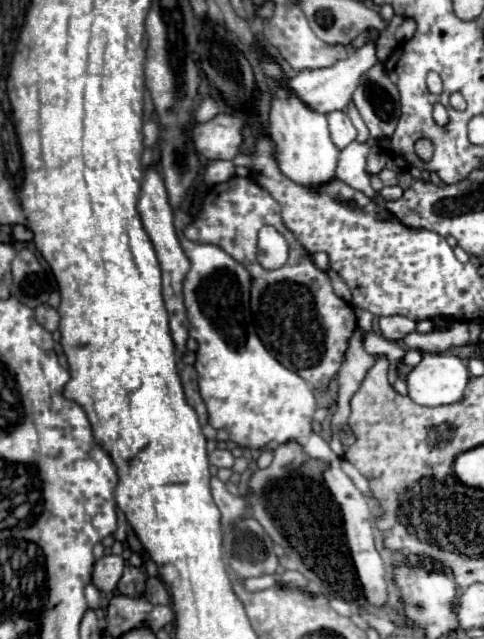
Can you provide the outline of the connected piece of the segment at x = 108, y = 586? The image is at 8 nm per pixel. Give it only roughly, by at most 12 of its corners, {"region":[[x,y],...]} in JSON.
{"region":[[120,555],[96,561],[92,583],[102,593],[114,593],[124,571]]}

